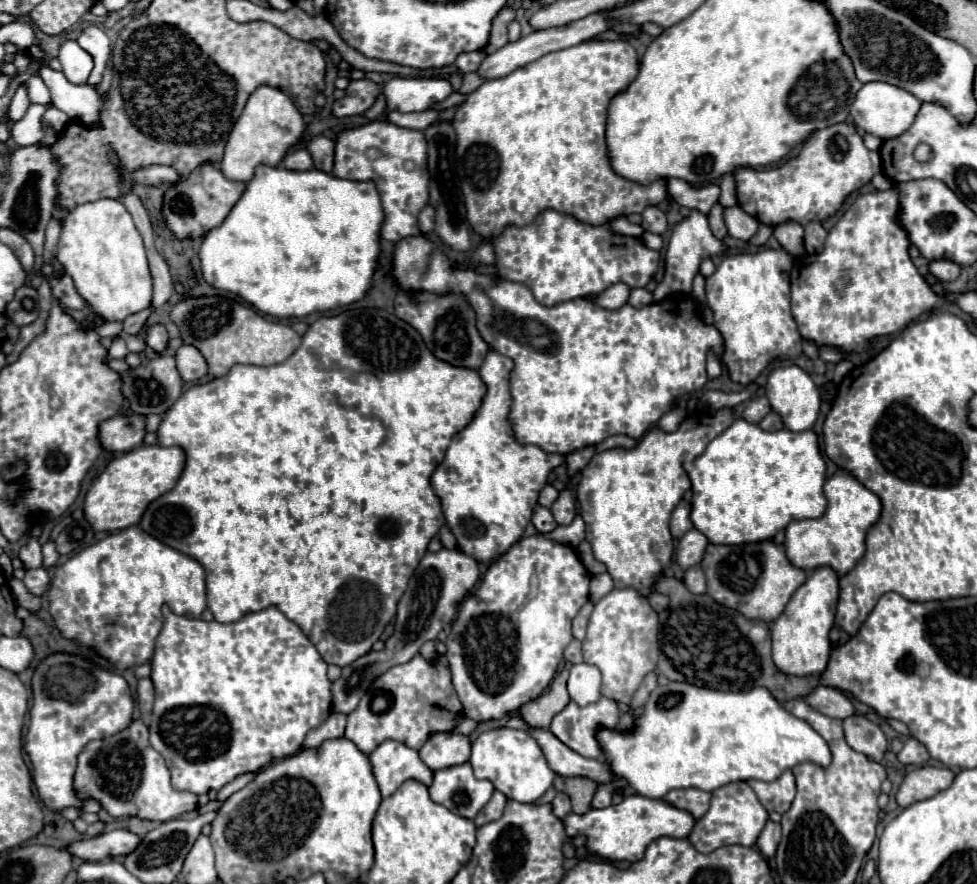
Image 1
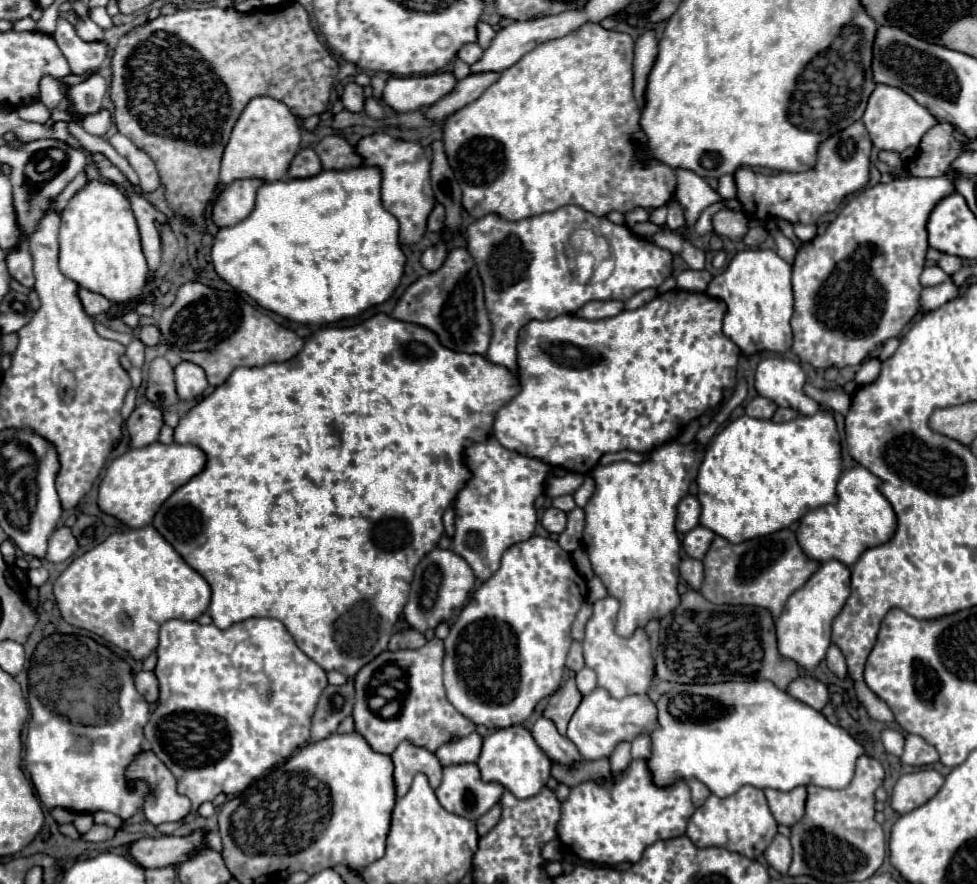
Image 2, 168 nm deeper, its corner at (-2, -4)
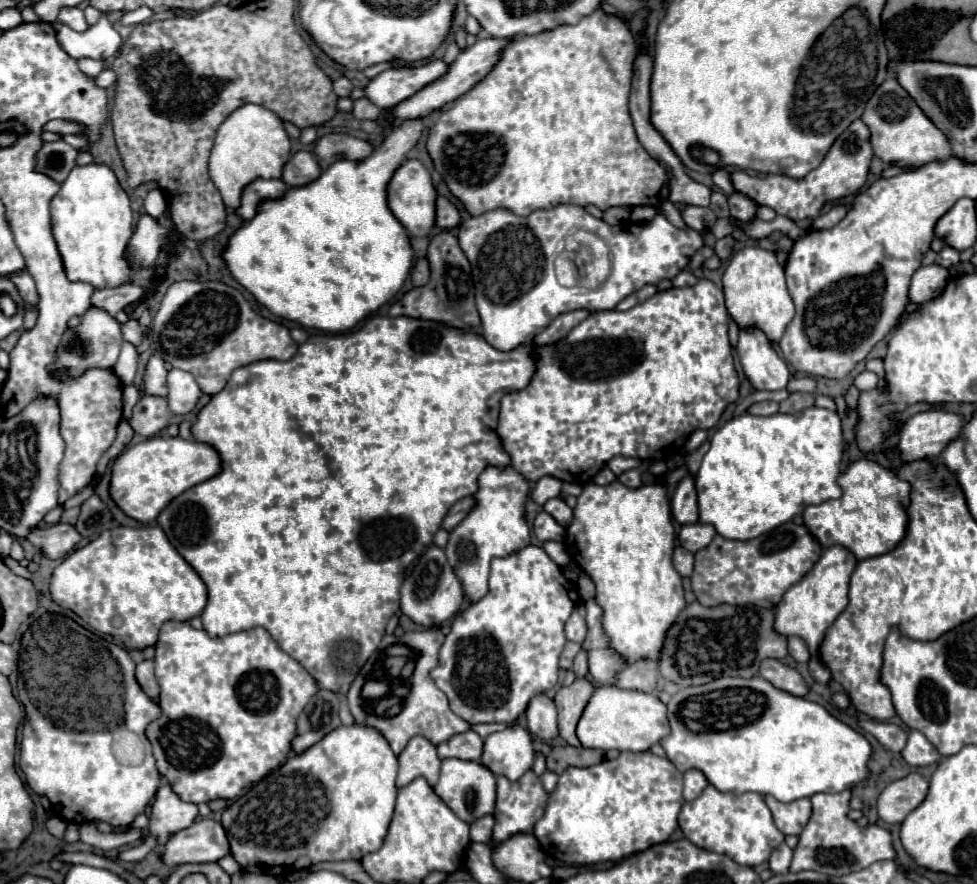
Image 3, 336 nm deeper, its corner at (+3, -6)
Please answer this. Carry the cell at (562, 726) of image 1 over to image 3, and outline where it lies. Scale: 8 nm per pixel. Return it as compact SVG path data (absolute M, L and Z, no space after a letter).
M614 685L598 687L584 709L584 715L578 723L578 739L588 749L618 749L618 751L648 751L652 745L660 743L666 735L670 735L670 723L666 705L654 693L626 691L616 689Z

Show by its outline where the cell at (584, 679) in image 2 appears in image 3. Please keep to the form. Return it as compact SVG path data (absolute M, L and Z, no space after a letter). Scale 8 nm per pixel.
M584 649L574 657L574 673L578 679L586 677L586 673L588 673L588 655Z

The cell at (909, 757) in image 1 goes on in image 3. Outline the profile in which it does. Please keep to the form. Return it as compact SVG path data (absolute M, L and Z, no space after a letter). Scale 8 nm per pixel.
M910 731L908 743L906 743L902 755L904 755L906 763L910 763L914 767L926 767L926 765L938 763L942 759L938 749L920 731Z

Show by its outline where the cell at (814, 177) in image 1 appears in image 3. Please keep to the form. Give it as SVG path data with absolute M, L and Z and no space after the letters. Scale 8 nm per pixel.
M856 119L830 147L828 155L824 161L812 169L806 177L802 179L792 179L786 175L766 175L766 177L750 177L744 171L734 171L732 173L732 183L734 189L748 195L754 199L758 205L768 205L772 207L778 215L784 215L792 221L804 221L804 219L814 219L818 217L820 209L828 201L836 201L848 195L856 195L868 177L870 169L870 159L872 159L872 147L870 147L870 129L864 125L862 119Z

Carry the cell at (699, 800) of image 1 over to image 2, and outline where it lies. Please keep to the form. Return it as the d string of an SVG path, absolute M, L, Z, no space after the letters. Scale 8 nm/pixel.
M689 779L687 785L689 785L689 789L691 789L693 805L695 805L695 807L701 807L701 805L707 801L707 797L711 795L711 791L709 791L701 781L697 781L697 779Z

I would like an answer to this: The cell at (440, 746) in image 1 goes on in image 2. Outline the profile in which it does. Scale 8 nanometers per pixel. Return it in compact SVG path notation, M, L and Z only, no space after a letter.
M471 733L463 739L449 741L435 751L435 757L443 767L447 765L461 765L461 763L475 763L481 753L481 737L479 733Z

